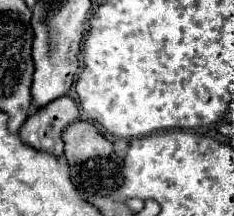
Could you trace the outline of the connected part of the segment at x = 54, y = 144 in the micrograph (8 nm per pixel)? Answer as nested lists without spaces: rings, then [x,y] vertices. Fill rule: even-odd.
[[[61,96],[53,102],[37,108],[21,126],[19,136],[33,148],[41,152],[49,152],[53,156],[63,154],[63,130],[79,120],[79,108],[73,98]]]

